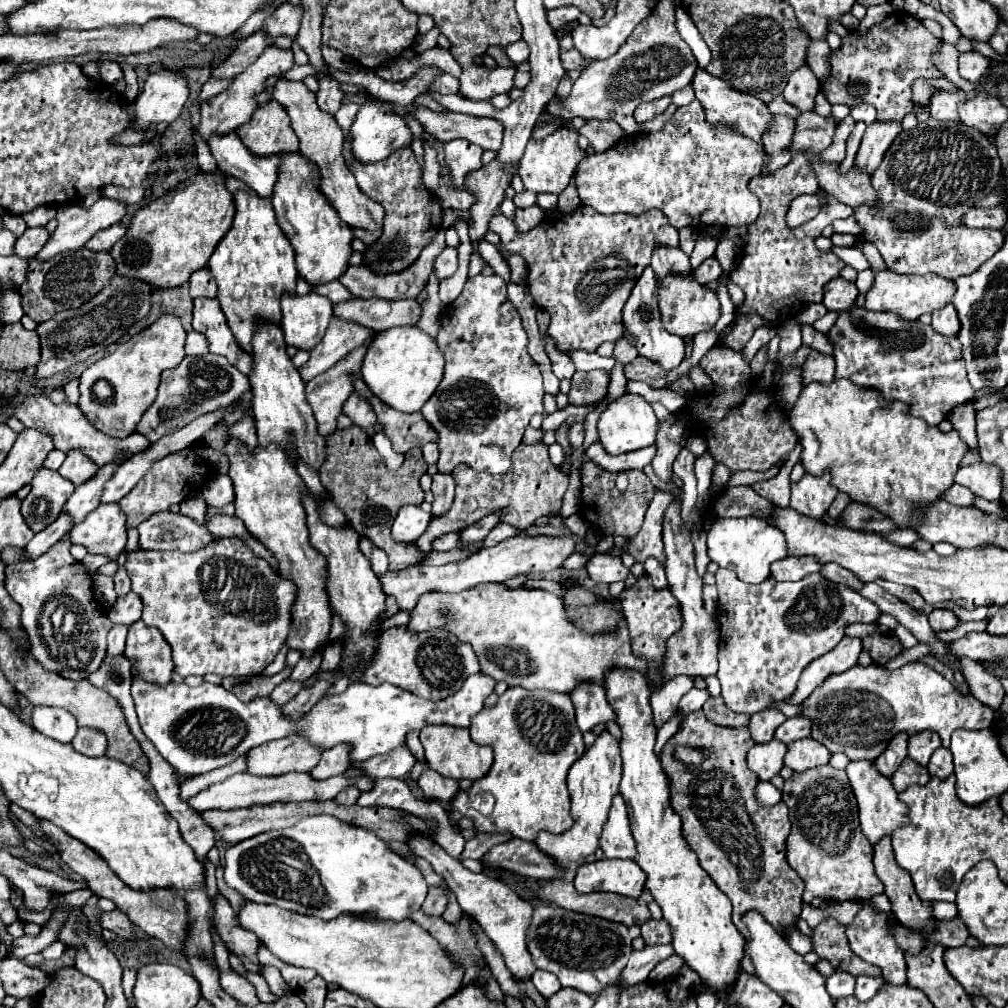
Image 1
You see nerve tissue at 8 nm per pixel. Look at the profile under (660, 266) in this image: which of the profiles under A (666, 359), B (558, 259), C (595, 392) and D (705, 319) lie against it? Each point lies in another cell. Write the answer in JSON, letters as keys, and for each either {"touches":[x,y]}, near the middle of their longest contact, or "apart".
{"A":{"touches":[654,274]},"B":{"touches":[659,246]},"C":"apart","D":{"touches":[674,274]}}

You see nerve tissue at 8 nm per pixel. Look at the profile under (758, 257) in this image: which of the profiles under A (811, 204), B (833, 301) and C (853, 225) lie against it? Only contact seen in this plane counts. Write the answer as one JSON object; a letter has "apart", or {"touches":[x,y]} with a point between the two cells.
{"A":{"touches":[802,223]},"B":{"touches":[824,285]},"C":{"touches":[841,217]}}

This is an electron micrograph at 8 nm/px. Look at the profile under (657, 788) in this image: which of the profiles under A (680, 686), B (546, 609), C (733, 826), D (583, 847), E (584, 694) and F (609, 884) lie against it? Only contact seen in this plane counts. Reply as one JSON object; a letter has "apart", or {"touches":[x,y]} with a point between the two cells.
{"A":{"touches":[652,711]},"B":{"touches":[625,669]},"C":{"touches":[696,853]},"D":{"touches":[622,766]},"E":{"touches":[609,702]},"F":{"touches":[643,871]}}

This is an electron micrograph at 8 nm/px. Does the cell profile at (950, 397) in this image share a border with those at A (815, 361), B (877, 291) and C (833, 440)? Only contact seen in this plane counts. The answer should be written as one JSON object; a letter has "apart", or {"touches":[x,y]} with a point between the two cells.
{"A":{"touches":[834,366]},"B":{"touches":[891,312]},"C":{"touches":[888,400]}}

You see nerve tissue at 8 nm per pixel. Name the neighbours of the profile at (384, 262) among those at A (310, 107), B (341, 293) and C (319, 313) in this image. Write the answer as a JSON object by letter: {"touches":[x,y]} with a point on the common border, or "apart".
{"A":{"touches":[359,186]},"B":"apart","C":"apart"}

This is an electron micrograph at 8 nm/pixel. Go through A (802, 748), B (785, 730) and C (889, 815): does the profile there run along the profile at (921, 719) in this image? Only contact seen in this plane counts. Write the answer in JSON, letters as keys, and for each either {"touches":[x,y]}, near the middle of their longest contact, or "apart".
{"A":{"touches":[822,744]},"B":{"touches":[811,721]},"C":{"touches":[862,759]}}

